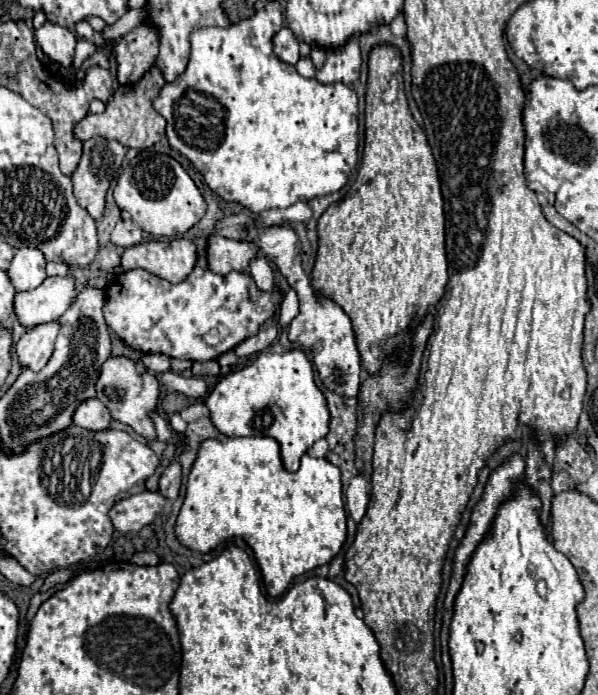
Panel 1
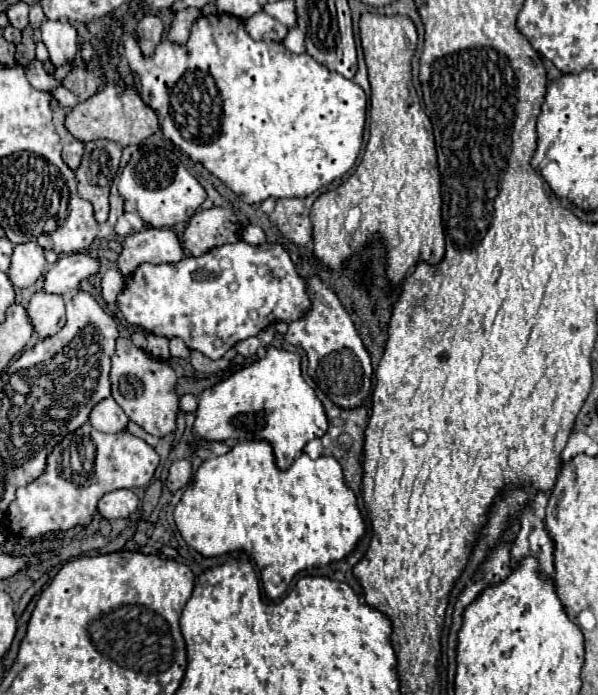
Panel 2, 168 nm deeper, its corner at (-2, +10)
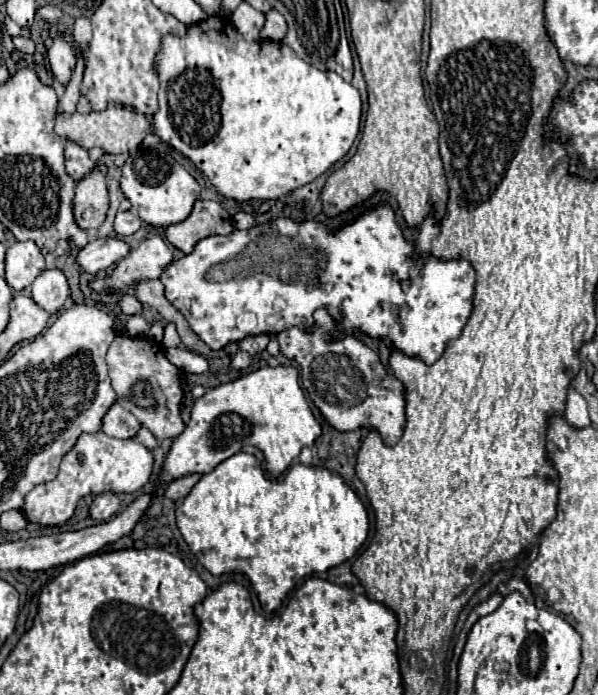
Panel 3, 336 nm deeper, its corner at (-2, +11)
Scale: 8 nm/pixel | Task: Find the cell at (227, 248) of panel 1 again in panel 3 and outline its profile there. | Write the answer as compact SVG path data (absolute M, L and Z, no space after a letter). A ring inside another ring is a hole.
M196 201L188 219L166 227L166 239L188 255L198 241L232 231L232 215L218 201Z

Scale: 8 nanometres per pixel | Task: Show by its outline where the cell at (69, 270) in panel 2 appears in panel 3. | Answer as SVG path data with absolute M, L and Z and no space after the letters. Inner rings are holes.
M112 237L96 239L78 251L76 263L80 265L82 271L86 271L90 275L98 275L100 271L118 263L128 251L130 251L128 243L124 243L120 239L112 239Z

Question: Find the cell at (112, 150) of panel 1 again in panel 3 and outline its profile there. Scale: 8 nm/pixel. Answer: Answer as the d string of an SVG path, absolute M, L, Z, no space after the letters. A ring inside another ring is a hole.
M96 163L94 169L82 177L76 185L74 217L82 229L98 229L108 211L108 189L106 189L108 167Z

